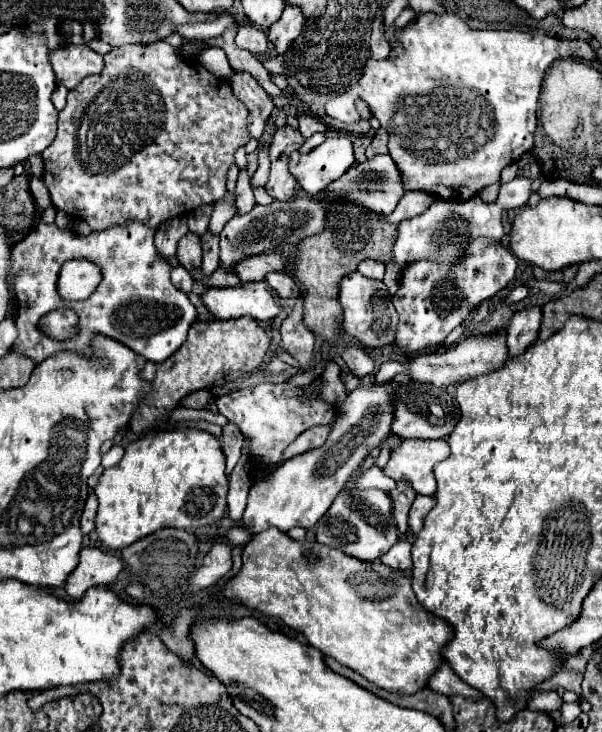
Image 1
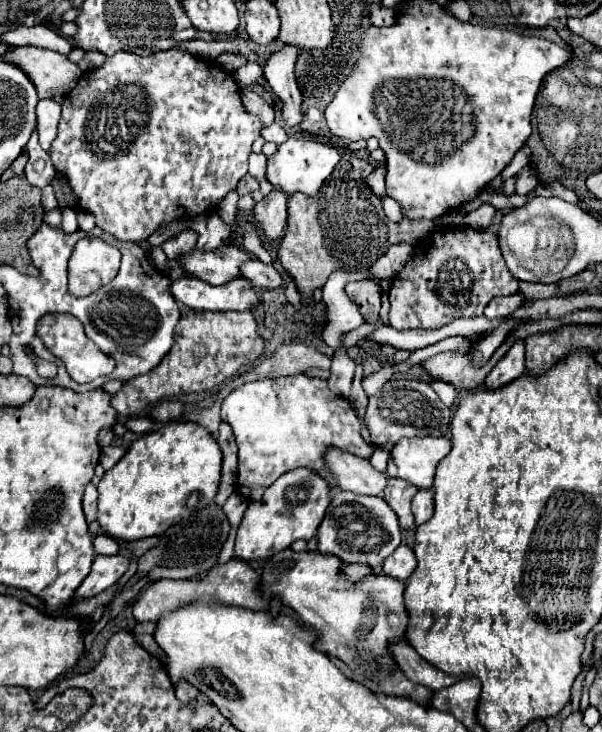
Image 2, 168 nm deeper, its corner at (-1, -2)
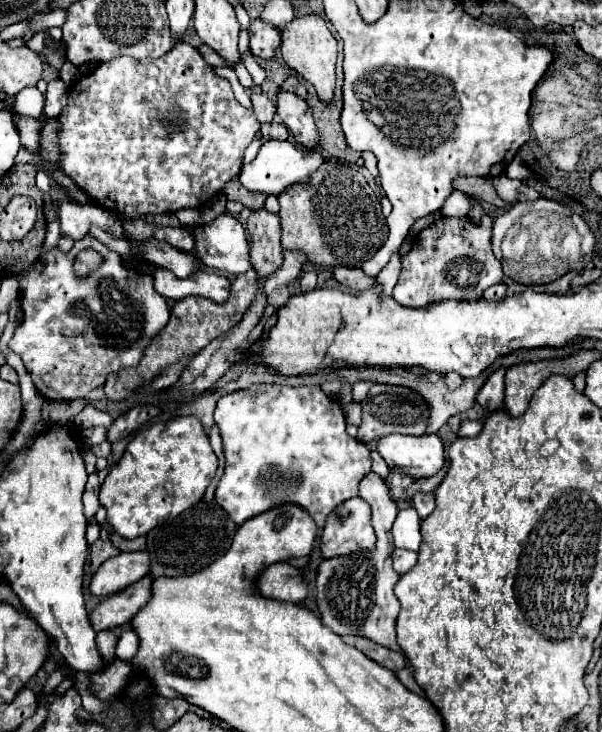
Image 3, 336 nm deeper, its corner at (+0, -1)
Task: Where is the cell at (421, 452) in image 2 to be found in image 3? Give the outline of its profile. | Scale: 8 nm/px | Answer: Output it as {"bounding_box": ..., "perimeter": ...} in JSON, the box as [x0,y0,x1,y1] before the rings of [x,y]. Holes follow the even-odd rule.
{"bounding_box":[377,435,445,477],"perimeter":[[[389,435],[377,445],[389,469],[399,469],[411,477],[433,477],[445,465],[443,441],[439,435]]]}

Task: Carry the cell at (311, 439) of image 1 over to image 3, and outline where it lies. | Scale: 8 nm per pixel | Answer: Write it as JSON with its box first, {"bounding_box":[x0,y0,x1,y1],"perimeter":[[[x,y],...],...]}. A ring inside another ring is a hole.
{"bounding_box":[317,471,399,651],"perimeter":[[[373,471],[363,475],[363,479],[359,483],[359,495],[373,509],[377,549],[373,549],[371,555],[353,555],[353,559],[351,559],[353,571],[347,571],[347,557],[325,559],[319,565],[317,603],[319,603],[319,611],[321,611],[321,621],[327,627],[331,627],[337,635],[361,635],[361,637],[367,637],[367,639],[379,643],[379,645],[399,651],[399,645],[395,639],[395,621],[399,615],[399,601],[393,593],[395,583],[399,581],[399,575],[395,573],[395,569],[391,565],[391,553],[395,549],[393,539],[391,539],[391,525],[393,525],[399,509],[389,497],[385,479],[381,479]]]}

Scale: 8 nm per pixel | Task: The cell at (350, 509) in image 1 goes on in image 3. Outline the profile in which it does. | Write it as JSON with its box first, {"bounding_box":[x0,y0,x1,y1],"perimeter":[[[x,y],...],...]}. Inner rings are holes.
{"bounding_box":[321,497,377,559],"perimeter":[[[361,497],[337,505],[325,519],[321,555],[323,559],[375,549],[377,535],[371,525],[371,509]]]}

